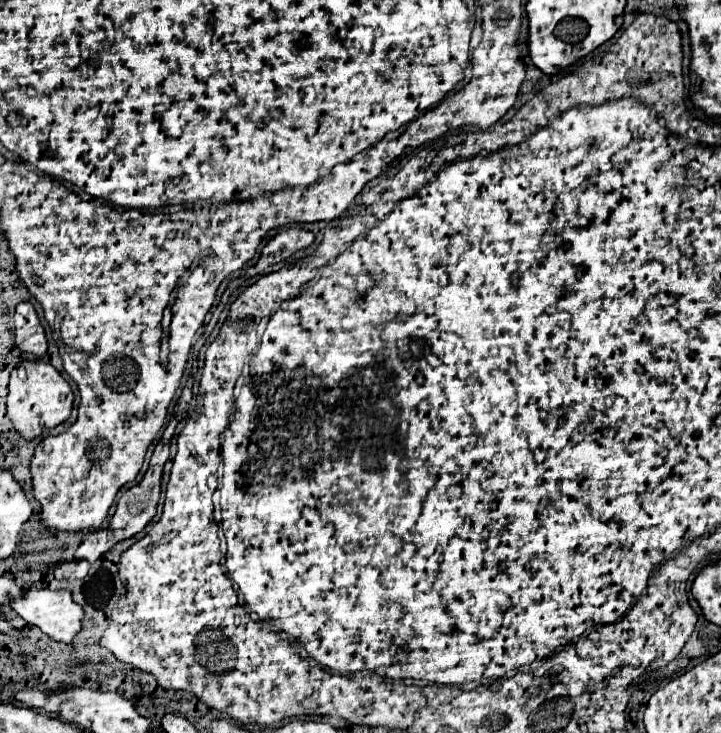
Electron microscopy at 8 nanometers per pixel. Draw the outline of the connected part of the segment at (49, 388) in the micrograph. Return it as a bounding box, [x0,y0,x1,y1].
[7,360,73,440]

